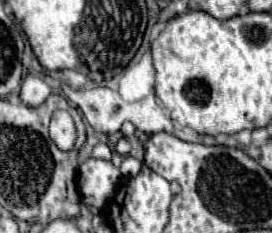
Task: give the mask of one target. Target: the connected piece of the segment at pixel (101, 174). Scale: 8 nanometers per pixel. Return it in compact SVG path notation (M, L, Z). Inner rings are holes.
M88 158L80 164L76 178L82 202L96 208L106 206L106 202L116 194L120 178L122 174L112 162Z

